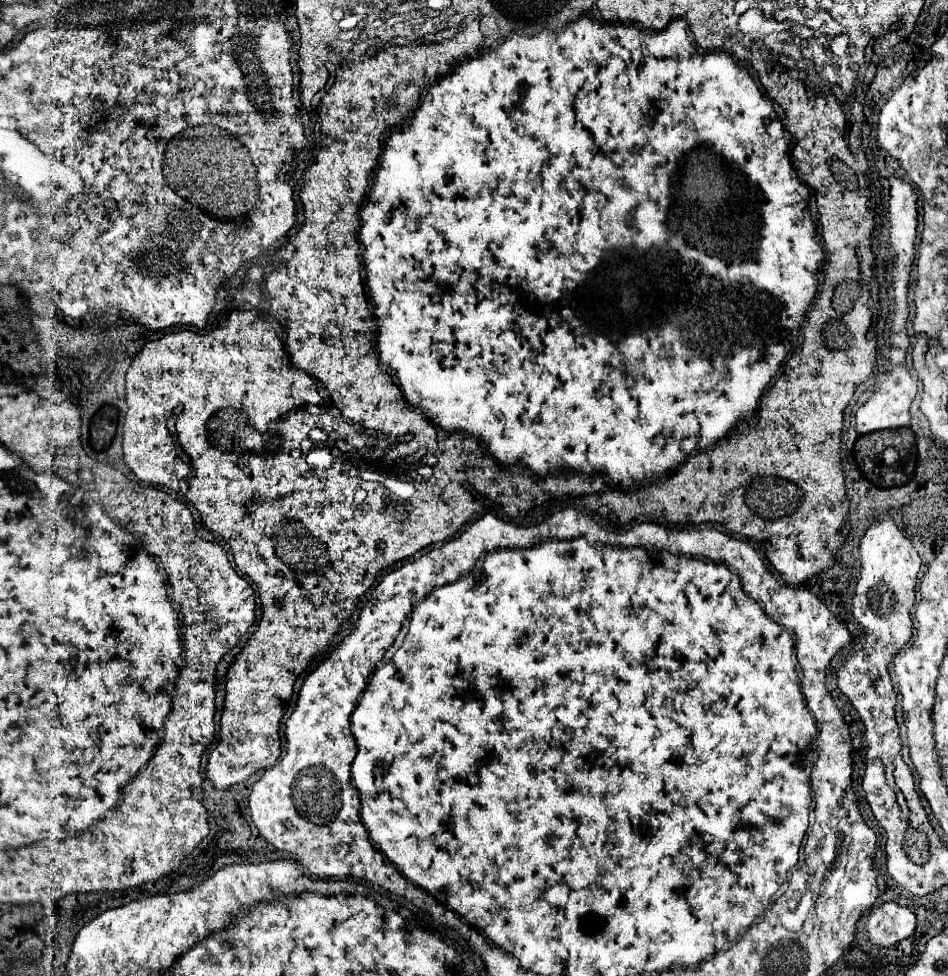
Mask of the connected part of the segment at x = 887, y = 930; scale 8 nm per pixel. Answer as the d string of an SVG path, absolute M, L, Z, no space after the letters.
M886 902L878 906L866 922L866 932L874 948L888 948L898 944L900 940L912 936L914 928L914 912L906 906L900 906L898 902Z

